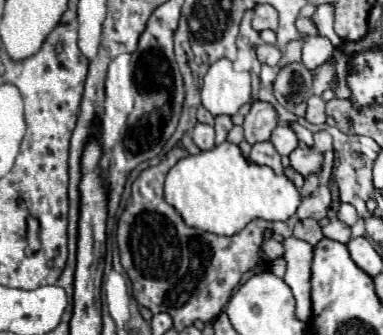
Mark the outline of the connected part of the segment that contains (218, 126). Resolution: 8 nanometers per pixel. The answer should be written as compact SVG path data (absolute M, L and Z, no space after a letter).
M217 116L217 118L215 118L215 144L225 142L227 132L229 132L231 128L233 128L233 124L231 124L231 118L229 118L229 116Z

